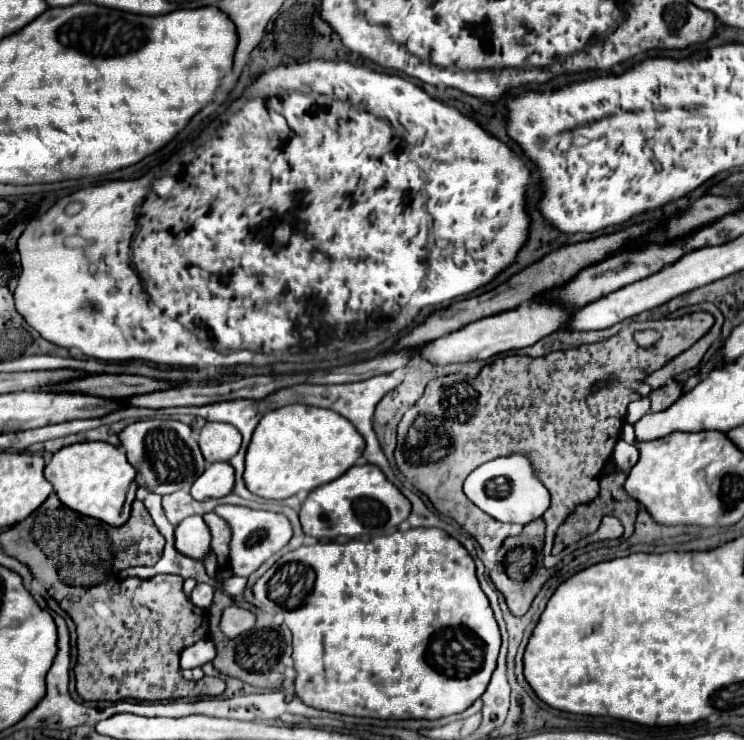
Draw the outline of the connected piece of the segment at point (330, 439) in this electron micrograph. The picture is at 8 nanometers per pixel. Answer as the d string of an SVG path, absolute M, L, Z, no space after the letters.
M284 406L268 412L254 430L246 452L246 488L268 500L284 500L300 490L314 490L340 478L360 460L364 438L340 414L316 406Z

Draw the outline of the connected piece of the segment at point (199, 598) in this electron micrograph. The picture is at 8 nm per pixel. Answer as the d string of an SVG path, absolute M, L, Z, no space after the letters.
M196 584L196 588L192 590L190 600L194 602L194 606L200 606L202 610L208 610L212 606L212 596L214 596L214 588L208 584Z

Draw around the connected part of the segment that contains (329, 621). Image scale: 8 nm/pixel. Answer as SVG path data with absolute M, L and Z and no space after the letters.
M412 528L406 532L396 530L388 536L372 538L370 542L350 540L350 542L318 542L314 546L300 546L292 552L286 552L280 560L276 560L252 586L252 594L258 602L270 602L278 604L280 610L284 610L284 622L292 630L292 646L294 646L294 668L298 672L296 676L296 694L302 702L306 702L312 708L328 710L336 714L348 714L348 716L376 716L376 718L426 718L436 720L442 716L464 712L468 706L472 706L474 700L482 696L486 690L486 684L490 682L490 676L496 668L496 658L500 650L500 630L494 618L494 612L490 608L490 602L486 594L480 588L480 582L476 578L476 566L468 550L452 538L448 532L440 528Z

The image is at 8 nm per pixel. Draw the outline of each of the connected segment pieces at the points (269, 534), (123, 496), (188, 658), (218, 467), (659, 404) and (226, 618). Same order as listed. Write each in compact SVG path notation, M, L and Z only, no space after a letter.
M216 506L214 512L222 516L232 528L232 542L230 542L230 570L236 576L248 578L262 562L266 562L272 554L282 550L292 538L292 526L284 514L252 510L246 506Z
M82 442L60 448L46 464L44 476L54 486L60 502L84 516L92 516L112 526L122 526L130 518L136 470L118 446L106 442Z
M202 638L198 640L194 646L186 648L182 652L182 670L184 668L196 668L196 666L204 666L206 662L212 662L216 656L216 648L214 648L214 642L210 638Z
M228 462L210 464L204 474L192 484L192 498L194 500L208 500L208 498L222 498L230 494L234 488L234 468Z
M672 382L660 390L652 390L652 410L660 412L660 410L672 406L678 398L680 398L680 384L678 382Z
M230 606L224 610L224 616L222 616L222 632L228 638L236 638L238 634L250 630L254 622L256 622L256 616L250 610L240 606Z

